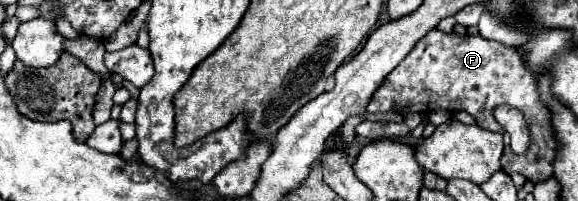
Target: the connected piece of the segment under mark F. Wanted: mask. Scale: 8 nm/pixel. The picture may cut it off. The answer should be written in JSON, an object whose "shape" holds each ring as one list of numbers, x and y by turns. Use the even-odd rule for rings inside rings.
{"shape":[[431,29,423,39,419,39,417,49,407,55,407,61,401,61,383,85,375,91,367,113,395,111,401,115,407,113,427,113,435,109,445,111,467,111,477,119,477,125,489,131,503,133,503,127,495,121,493,109,497,105,511,105,523,111,531,127,531,147,525,155,515,155,505,141,505,153,501,157,501,167,505,173,523,173,533,183,545,181,553,175,551,161,557,153,557,137,551,125,551,111,539,101,537,81,523,65,519,53,507,45,501,45,481,35,457,35]]}

